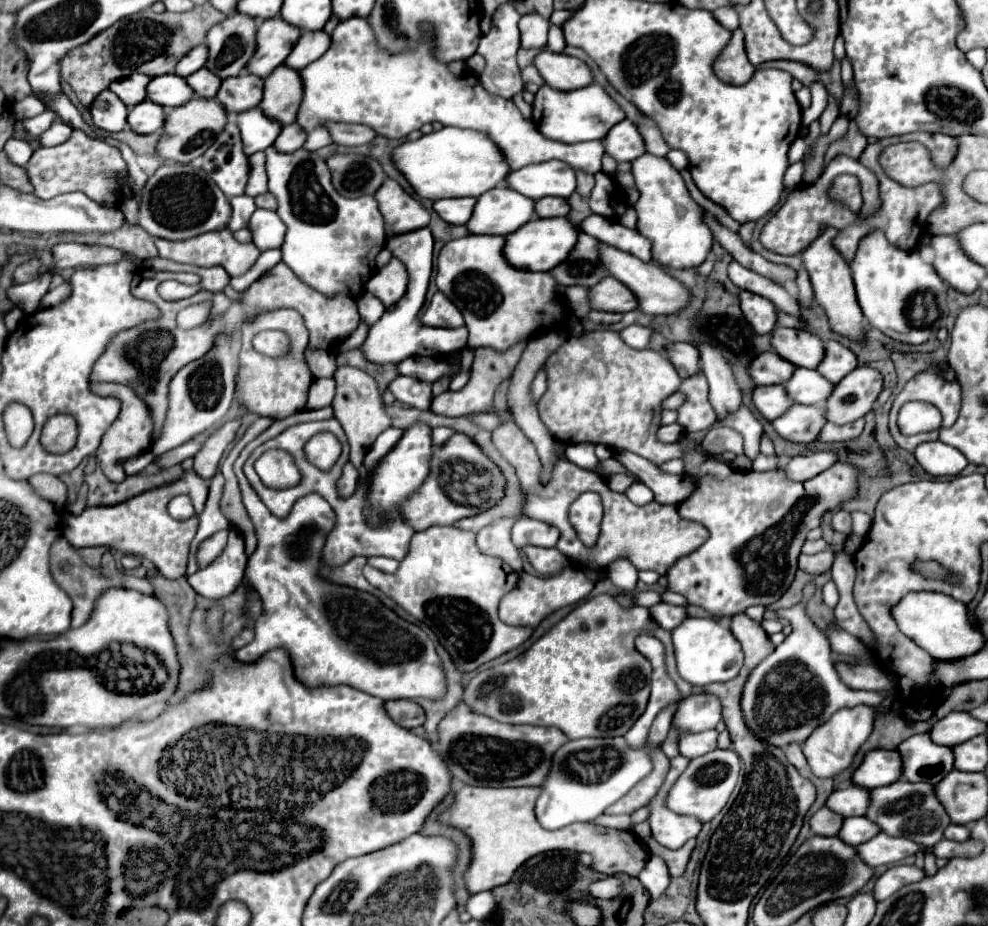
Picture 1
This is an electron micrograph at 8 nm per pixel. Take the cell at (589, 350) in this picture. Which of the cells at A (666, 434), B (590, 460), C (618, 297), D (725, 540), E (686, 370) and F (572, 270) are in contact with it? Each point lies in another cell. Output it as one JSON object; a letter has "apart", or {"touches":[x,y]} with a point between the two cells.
{"A":{"touches":[660,441]},"B":{"touches":[581,442]},"C":"apart","D":{"touches":[681,447]},"E":{"touches":[673,365]},"F":"apart"}

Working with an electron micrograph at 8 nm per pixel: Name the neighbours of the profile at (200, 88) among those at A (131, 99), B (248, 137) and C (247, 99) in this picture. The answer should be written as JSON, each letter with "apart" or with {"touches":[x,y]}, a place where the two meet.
{"A":"apart","B":"apart","C":{"touches":[218,88]}}

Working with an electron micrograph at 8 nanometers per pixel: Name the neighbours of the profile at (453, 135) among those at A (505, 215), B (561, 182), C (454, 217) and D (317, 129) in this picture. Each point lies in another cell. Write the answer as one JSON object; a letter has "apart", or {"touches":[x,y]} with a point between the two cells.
{"A":{"touches":[489,190]},"B":{"touches":[504,178]},"C":{"touches":[455,197]},"D":{"touches":[488,138]}}

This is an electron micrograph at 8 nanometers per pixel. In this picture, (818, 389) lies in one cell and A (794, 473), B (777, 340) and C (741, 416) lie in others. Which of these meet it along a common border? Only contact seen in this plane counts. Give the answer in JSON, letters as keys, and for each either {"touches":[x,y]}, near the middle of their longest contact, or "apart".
{"A":"apart","B":{"touches":[806,368]},"C":"apart"}

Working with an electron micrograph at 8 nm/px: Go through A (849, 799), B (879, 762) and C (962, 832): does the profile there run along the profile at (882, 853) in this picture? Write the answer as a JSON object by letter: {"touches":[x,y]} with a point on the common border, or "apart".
{"A":"apart","B":"apart","C":"apart"}

